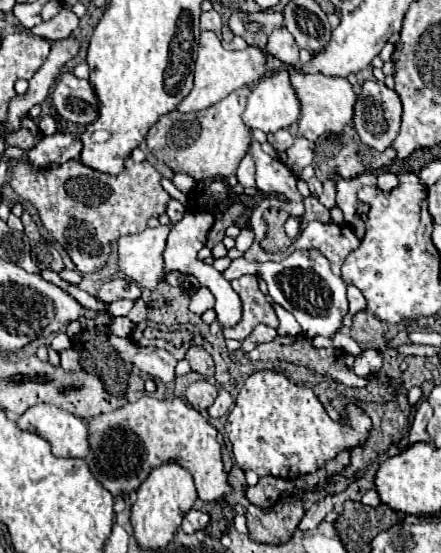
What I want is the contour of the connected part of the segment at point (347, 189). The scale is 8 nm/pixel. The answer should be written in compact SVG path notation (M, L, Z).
M362 173L352 179L340 179L336 183L338 187L338 195L336 195L336 203L344 213L344 223L350 225L354 215L356 215L356 207L358 207L358 189L364 185L376 185L376 175L374 173Z

